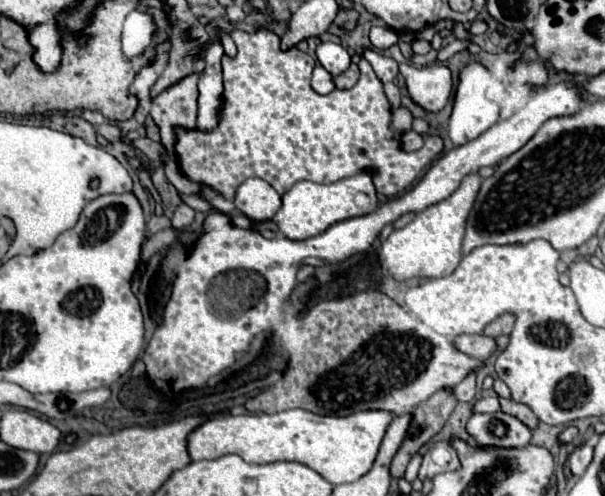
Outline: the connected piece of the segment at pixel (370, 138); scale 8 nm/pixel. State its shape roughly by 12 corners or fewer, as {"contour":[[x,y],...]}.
{"contour":[[260,26],[222,56],[220,122],[176,126],[182,174],[226,200],[372,172],[406,192],[444,150],[400,148],[372,66],[320,96]]}

